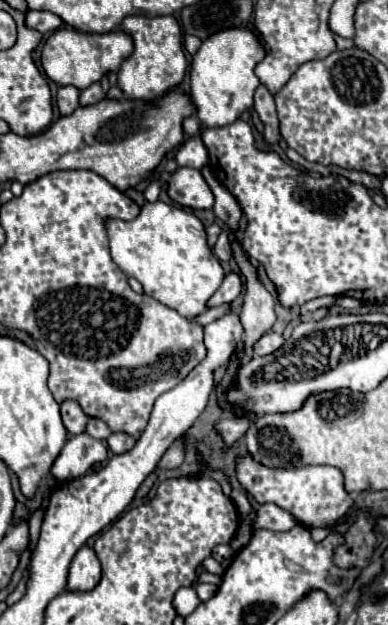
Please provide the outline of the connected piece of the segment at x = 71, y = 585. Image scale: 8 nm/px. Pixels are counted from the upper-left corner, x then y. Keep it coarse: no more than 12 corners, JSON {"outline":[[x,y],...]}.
{"outline":[[93,547],[71,561],[67,589],[91,591],[101,579]]}

